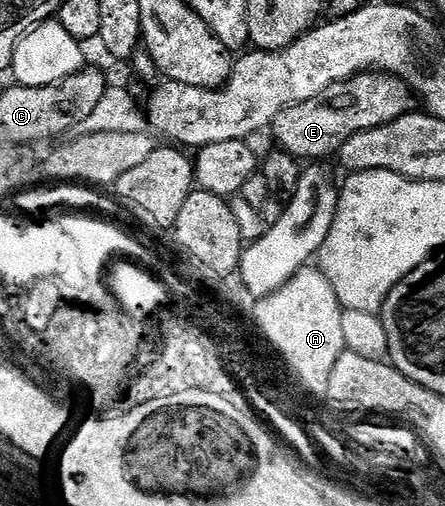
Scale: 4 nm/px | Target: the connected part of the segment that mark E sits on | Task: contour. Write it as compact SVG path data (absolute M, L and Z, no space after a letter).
M372 71L369 73L358 73L356 77L351 77L348 81L333 83L317 99L297 103L285 111L281 111L274 122L269 126L269 133L275 136L275 141L282 152L298 159L303 163L311 163L316 159L327 159L330 155L338 154L344 141L348 141L354 133L369 131L373 127L381 127L385 123L393 123L393 119L403 117L406 113L412 112L411 97L413 101L413 90L406 80L389 73Z

